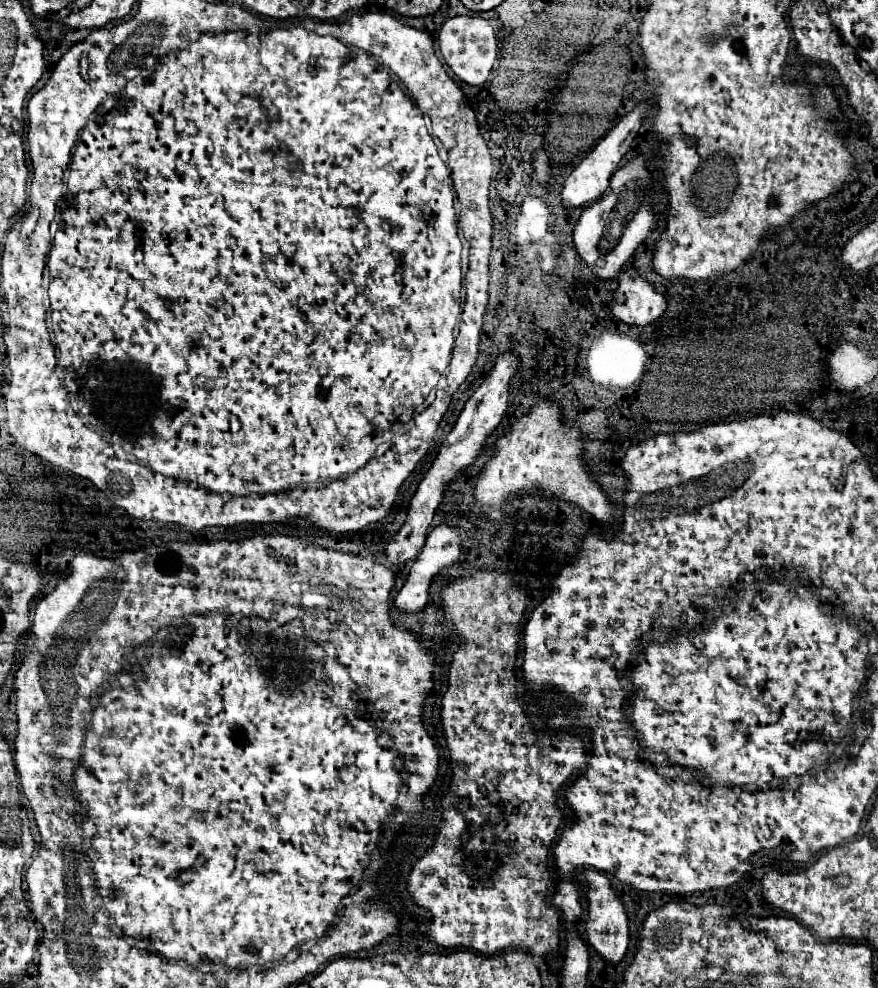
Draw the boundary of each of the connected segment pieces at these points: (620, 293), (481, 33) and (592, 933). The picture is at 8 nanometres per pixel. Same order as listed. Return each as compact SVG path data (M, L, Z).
M630 268L620 276L614 292L612 312L618 320L634 326L646 326L666 312L666 296L650 284L640 270Z
M454 16L448 18L438 34L438 44L444 62L452 68L452 72L470 86L480 86L488 80L490 70L498 62L498 38L496 30L492 30L490 22L482 16Z
M584 870L582 872L586 880L586 898L588 898L588 918L586 918L586 938L588 944L608 962L608 964L618 964L630 944L630 928L628 928L628 916L624 902L620 900L620 894L612 888L610 880L598 872L598 870Z

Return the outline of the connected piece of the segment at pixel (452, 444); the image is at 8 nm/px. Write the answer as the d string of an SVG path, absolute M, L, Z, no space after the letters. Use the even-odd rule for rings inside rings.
M504 352L498 356L496 360L496 366L494 370L490 372L490 376L482 382L482 386L470 396L470 400L466 402L464 410L460 412L452 432L446 436L444 444L440 446L440 452L432 464L432 468L426 472L424 480L420 482L416 494L412 496L410 500L410 506L408 506L408 514L406 514L406 522L404 526L400 528L400 532L396 532L388 546L386 546L386 558L390 564L394 566L402 566L404 562L416 558L424 546L424 540L426 540L426 534L428 534L428 526L432 524L432 518L434 518L434 512L438 510L440 502L442 502L442 494L444 494L444 486L448 482L452 482L454 478L458 478L466 466L470 466L476 456L480 454L484 442L486 442L486 436L500 424L506 408L508 408L508 382L514 374L514 370L518 368L518 356L514 352Z

